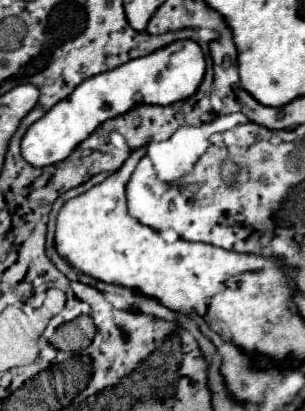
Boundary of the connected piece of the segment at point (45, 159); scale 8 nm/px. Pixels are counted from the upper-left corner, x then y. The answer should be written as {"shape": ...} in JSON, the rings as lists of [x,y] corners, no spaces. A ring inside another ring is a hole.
{"shape":[[[181,40],[153,54],[147,54],[145,58],[135,58],[133,62],[125,62],[109,72],[91,76],[81,82],[71,96],[55,104],[41,120],[29,128],[27,138],[21,142],[21,154],[35,168],[57,164],[65,160],[99,124],[129,112],[133,106],[169,106],[187,100],[199,88],[203,74],[205,60],[201,48],[193,40]]]}

